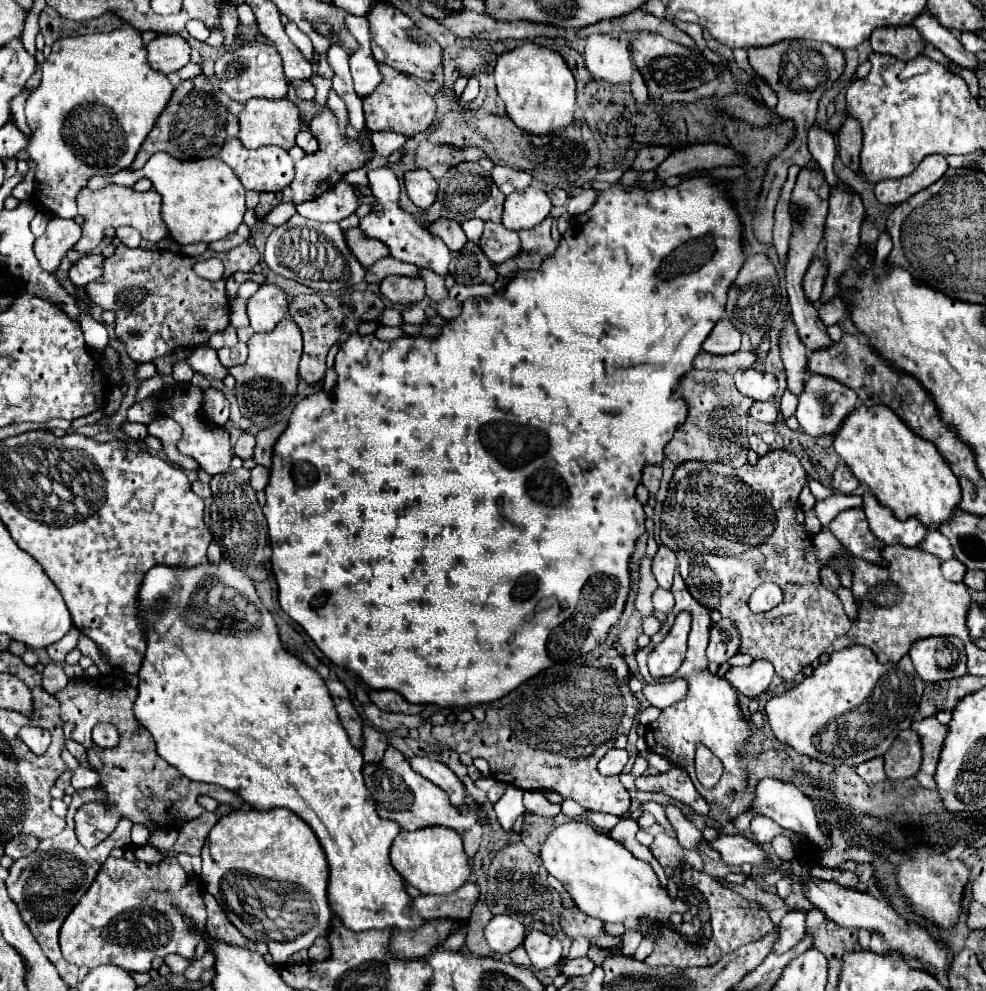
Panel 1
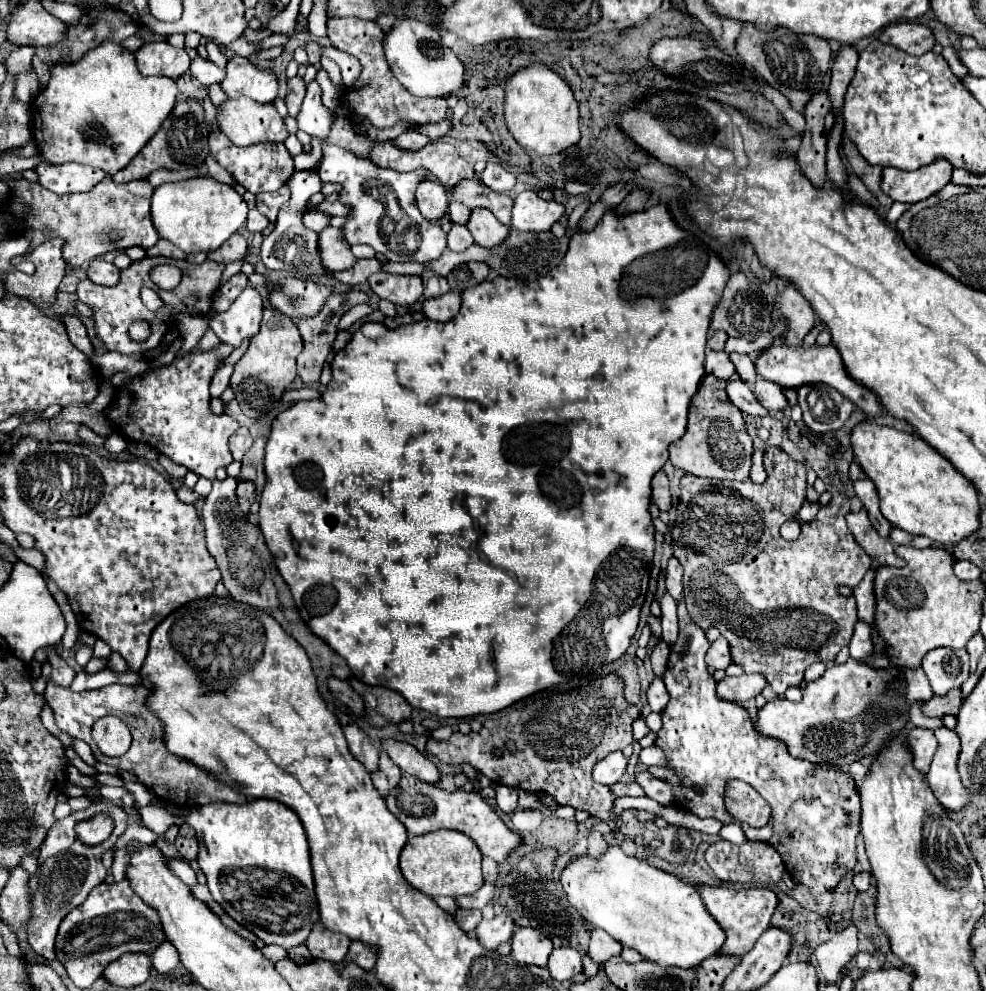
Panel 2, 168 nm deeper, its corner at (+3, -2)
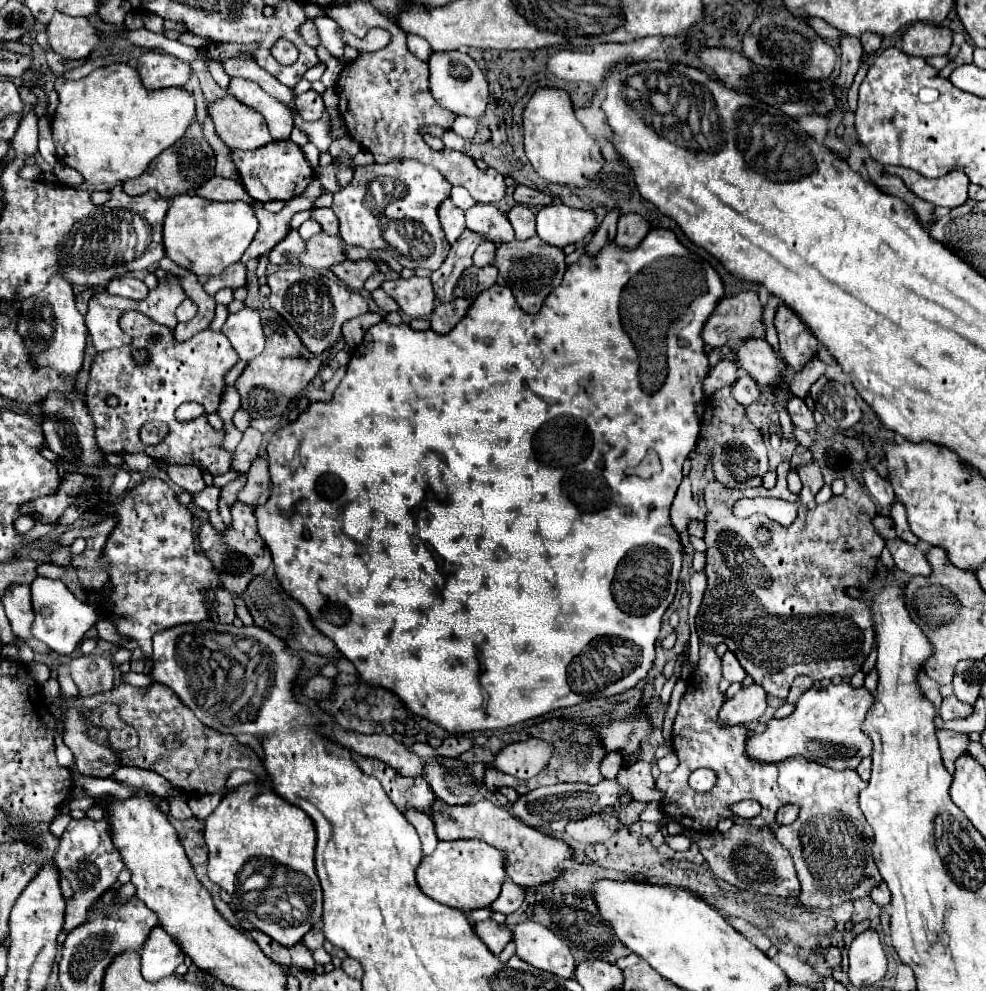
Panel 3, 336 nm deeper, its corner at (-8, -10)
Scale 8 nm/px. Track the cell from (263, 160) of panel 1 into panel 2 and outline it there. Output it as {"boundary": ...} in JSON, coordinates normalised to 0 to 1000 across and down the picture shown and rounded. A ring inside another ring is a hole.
{"boundary":[[[217,130],[213,134],[213,154],[229,173],[237,177],[239,185],[258,197],[266,193],[280,193],[298,175],[298,162],[288,144],[260,144],[256,148],[239,148],[223,130]]]}

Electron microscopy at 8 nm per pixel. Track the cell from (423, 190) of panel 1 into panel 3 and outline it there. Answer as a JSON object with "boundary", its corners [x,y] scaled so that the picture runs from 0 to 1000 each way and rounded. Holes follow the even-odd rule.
{"boundary":[[[451,201],[445,207],[445,223],[455,245],[461,245],[463,239],[472,233],[472,215],[457,201]]]}

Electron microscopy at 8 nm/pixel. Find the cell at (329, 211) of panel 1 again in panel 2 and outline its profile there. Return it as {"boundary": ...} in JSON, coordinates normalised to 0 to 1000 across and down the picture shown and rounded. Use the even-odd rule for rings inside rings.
{"boundary":[[[316,211],[316,213],[310,213],[310,215],[308,215],[306,223],[308,223],[308,227],[310,227],[312,231],[316,231],[316,233],[323,235],[323,233],[327,233],[329,229],[333,229],[333,225],[335,225],[335,217]]]}

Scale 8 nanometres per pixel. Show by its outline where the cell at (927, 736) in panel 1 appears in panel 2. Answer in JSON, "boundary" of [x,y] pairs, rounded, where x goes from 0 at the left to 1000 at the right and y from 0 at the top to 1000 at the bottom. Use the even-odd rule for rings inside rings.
{"boundary":[[[953,734],[947,740],[953,752],[947,762],[945,774],[939,780],[939,788],[959,816],[974,818],[978,812],[984,810],[984,798],[976,792],[976,786],[972,782],[974,746],[970,738],[963,738],[959,734]]]}

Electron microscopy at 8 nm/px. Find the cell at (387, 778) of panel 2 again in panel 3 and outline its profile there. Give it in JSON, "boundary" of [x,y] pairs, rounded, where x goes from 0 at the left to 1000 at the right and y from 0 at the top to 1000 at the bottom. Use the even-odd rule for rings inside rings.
{"boundary":[[[413,814],[413,816],[409,816],[407,820],[409,820],[411,826],[423,837],[423,843],[425,843],[425,847],[427,847],[427,851],[429,851],[429,863],[437,863],[437,861],[441,859],[443,851],[445,851],[445,847],[441,845],[437,826],[435,826],[431,820],[423,818],[421,814]]]}

